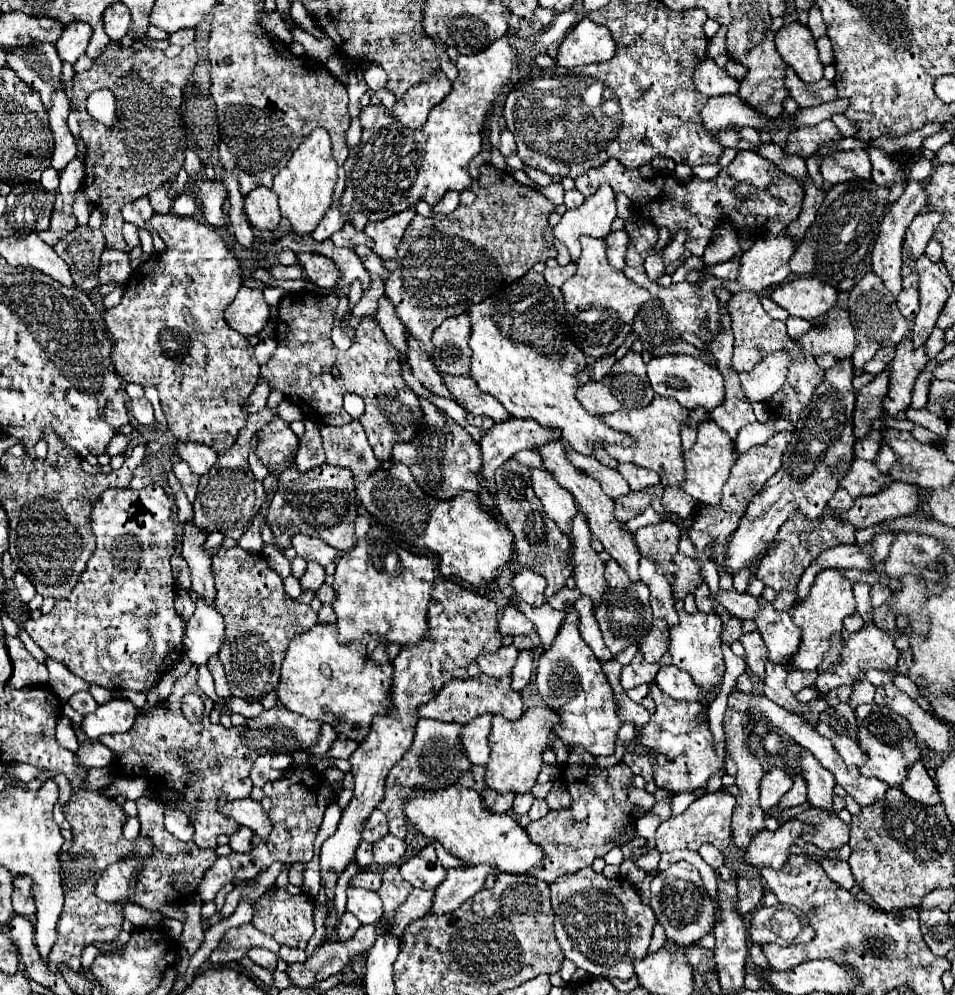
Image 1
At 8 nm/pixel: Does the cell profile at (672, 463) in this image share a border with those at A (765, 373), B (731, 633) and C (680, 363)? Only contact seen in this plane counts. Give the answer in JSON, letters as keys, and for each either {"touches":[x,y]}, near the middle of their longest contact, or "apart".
{"A":"apart","B":"apart","C":{"touches":[673,398]}}

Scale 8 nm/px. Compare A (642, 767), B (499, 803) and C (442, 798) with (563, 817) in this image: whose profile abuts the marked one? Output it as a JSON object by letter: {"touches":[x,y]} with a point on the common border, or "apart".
{"A":{"touches":[628,767]},"B":"apart","C":{"touches":[536,844]}}

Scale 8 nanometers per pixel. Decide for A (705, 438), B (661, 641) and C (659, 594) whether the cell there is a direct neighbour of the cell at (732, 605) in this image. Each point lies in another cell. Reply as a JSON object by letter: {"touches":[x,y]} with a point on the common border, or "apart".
{"A":"apart","B":"apart","C":"apart"}

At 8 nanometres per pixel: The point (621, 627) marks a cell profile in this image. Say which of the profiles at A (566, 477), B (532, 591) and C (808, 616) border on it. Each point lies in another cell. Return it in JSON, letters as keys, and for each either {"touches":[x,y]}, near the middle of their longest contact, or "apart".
{"A":{"touches":[624,570]},"B":"apart","C":"apart"}

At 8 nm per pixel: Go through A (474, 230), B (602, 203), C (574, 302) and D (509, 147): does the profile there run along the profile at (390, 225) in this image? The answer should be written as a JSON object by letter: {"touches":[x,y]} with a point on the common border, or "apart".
{"A":{"touches":[400,240]},"B":"apart","C":"apart","D":"apart"}

